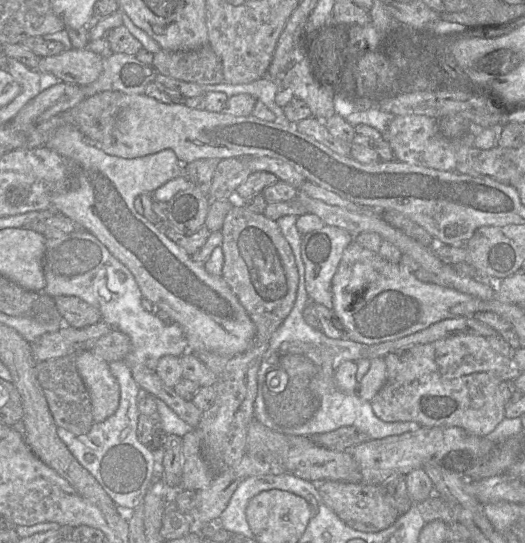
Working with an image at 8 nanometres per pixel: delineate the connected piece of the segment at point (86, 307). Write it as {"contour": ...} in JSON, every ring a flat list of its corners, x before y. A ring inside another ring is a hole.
{"contour":[[58,296,55,298,56,307,63,322,73,328,85,328,102,320,100,311,75,296]]}

